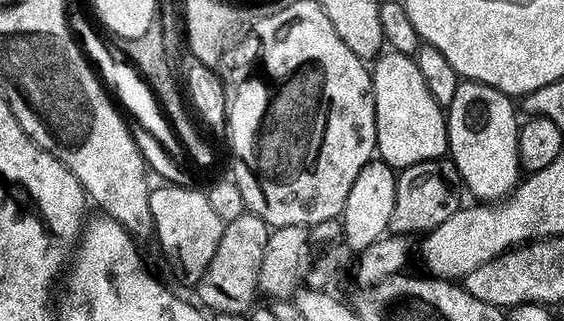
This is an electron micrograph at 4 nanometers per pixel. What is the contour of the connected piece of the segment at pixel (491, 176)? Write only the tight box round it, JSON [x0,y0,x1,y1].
[446,79,521,202]

